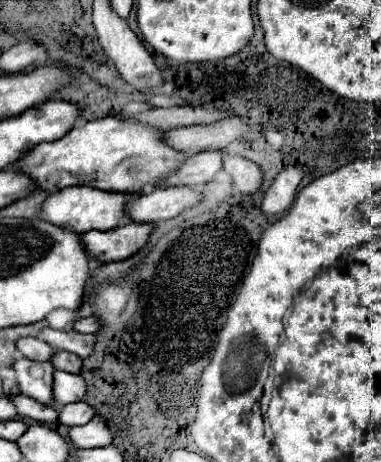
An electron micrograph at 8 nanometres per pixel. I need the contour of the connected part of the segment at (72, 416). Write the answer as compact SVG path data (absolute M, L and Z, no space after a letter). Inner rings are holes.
M71 402L61 408L59 422L65 426L81 426L87 424L95 416L95 410L87 402Z

